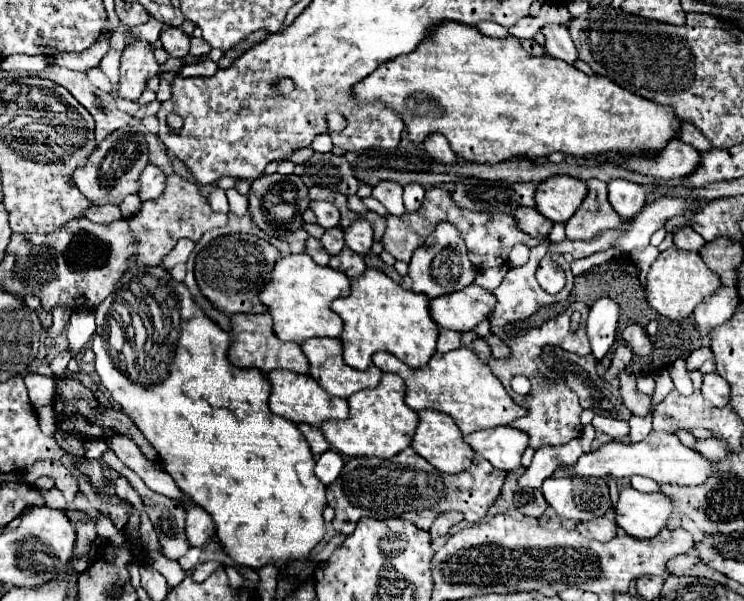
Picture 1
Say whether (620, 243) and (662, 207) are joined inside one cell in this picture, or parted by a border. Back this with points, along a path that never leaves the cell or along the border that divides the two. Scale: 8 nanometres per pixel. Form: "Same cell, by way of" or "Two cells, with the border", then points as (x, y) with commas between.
Same cell, by way of (638, 226)

